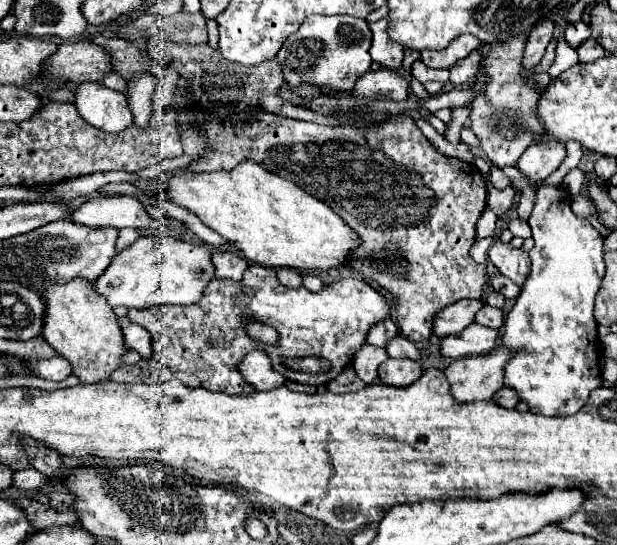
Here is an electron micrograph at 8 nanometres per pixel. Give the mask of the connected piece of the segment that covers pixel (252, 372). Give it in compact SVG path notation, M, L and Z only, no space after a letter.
M252 351L244 361L240 363L240 371L248 383L252 383L258 391L272 391L286 383L282 375L276 375L276 371L270 369L270 359L264 355L264 351Z

